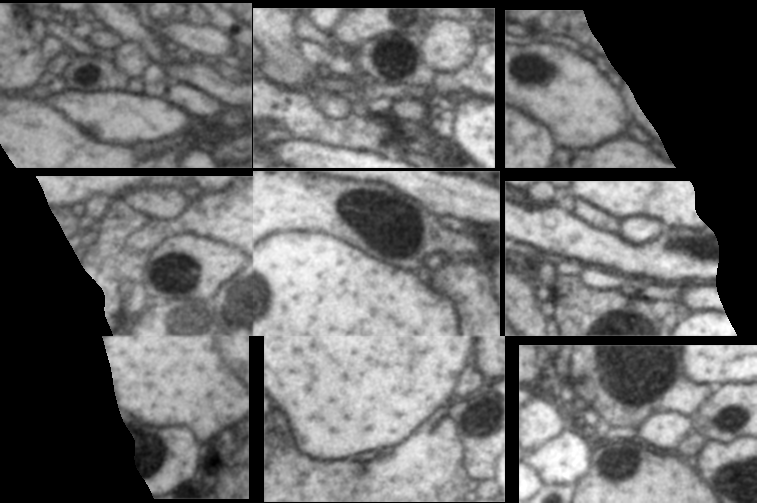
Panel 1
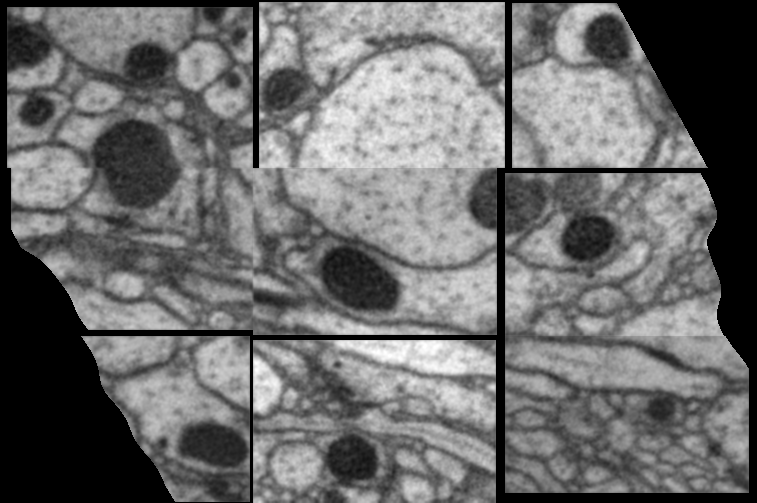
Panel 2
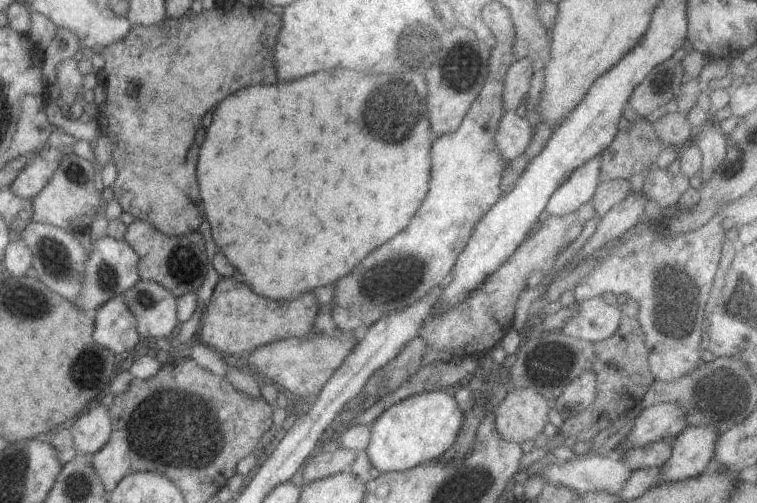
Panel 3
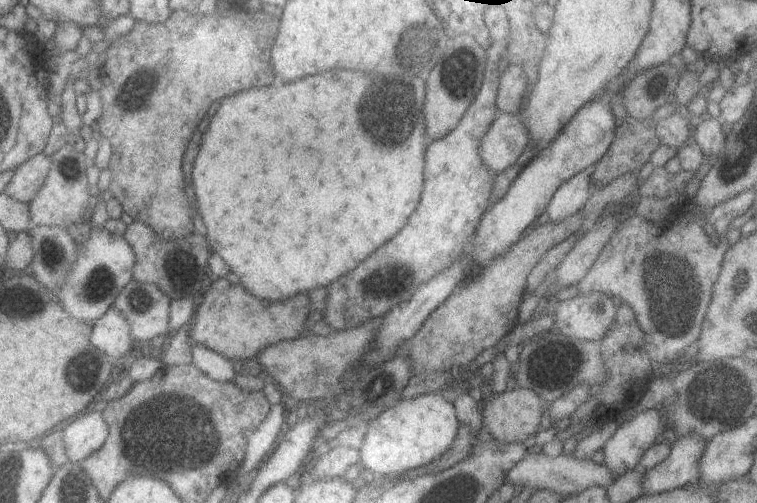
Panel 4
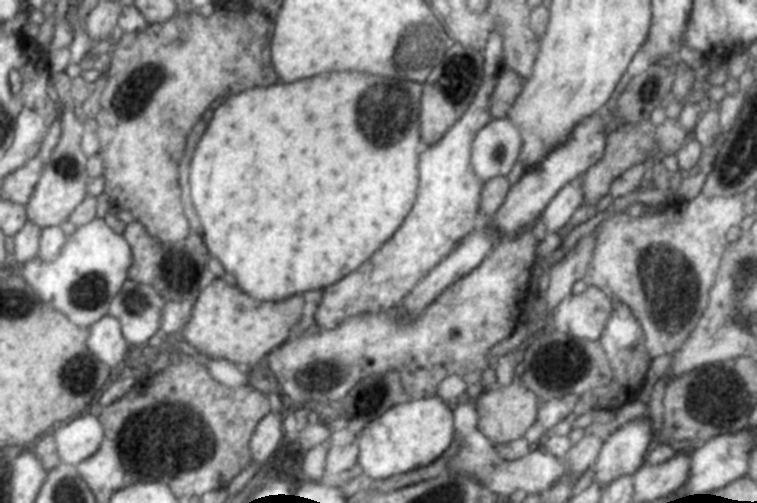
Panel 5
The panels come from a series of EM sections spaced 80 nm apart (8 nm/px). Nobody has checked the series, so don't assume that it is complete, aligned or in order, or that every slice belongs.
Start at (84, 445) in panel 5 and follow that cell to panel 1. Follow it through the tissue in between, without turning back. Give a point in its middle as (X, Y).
(666, 429)

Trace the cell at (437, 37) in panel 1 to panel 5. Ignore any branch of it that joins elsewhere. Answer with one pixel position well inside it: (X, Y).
(504, 414)

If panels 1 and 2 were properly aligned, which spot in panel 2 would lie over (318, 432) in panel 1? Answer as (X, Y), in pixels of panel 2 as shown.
(450, 68)

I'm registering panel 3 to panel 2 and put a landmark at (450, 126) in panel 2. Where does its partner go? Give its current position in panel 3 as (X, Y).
(299, 133)

